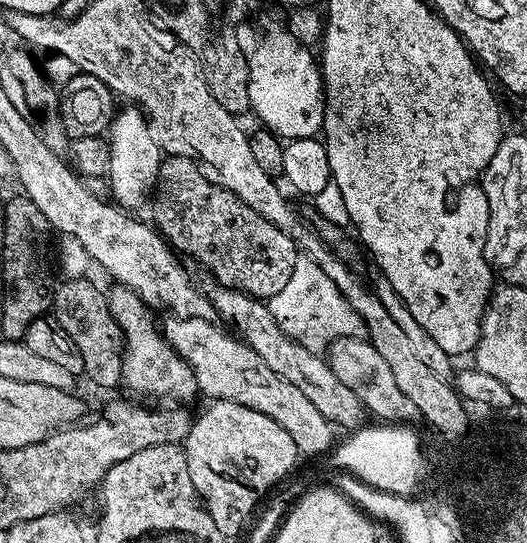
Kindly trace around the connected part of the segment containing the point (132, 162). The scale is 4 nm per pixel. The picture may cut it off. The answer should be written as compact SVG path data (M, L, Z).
M137 108L119 109L108 127L108 145L110 147L110 194L115 203L126 212L138 212L142 205L151 201L158 185L158 173L164 157L162 149L152 140L152 132L146 123L146 117Z

